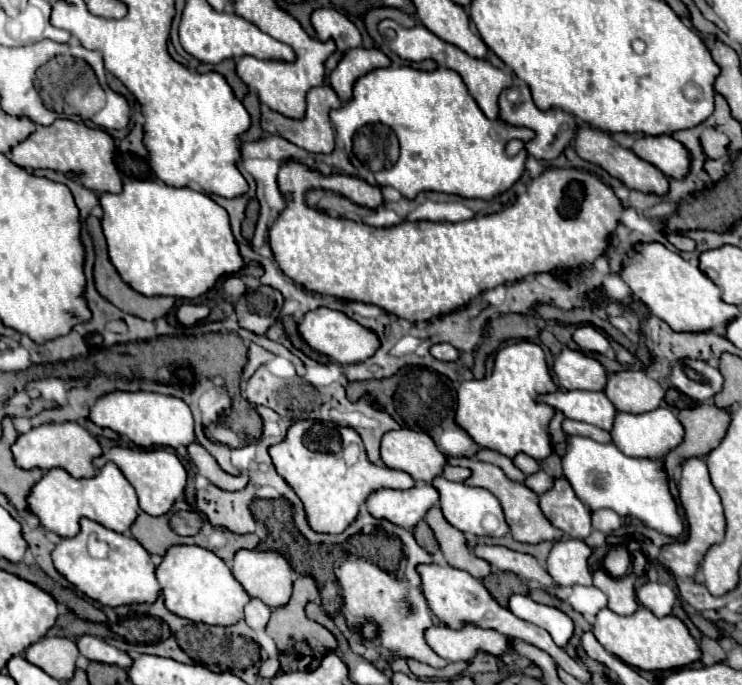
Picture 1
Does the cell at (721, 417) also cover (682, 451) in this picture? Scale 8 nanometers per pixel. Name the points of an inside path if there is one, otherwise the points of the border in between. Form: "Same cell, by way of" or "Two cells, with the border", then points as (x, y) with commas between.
Same cell, by way of (703, 439)

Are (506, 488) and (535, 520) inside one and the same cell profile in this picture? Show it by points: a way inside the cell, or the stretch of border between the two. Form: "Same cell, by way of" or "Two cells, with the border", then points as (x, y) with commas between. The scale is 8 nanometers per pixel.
Same cell, by way of (522, 501)

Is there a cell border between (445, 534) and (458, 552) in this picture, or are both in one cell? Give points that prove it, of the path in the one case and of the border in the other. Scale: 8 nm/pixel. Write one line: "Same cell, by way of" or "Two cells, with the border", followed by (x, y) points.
Same cell, by way of (450, 543)

